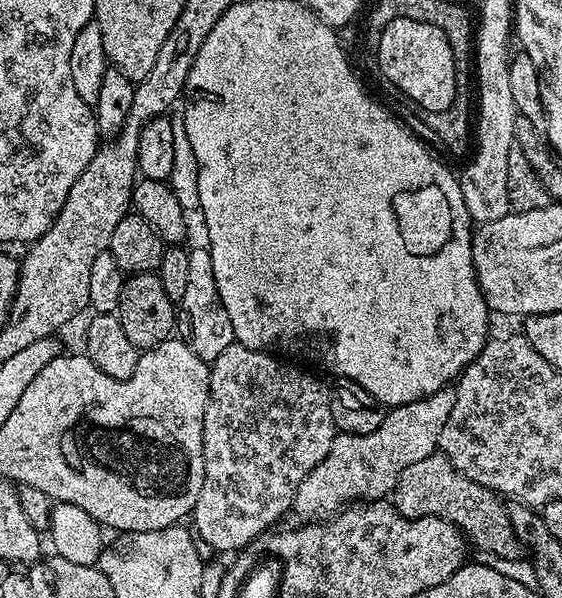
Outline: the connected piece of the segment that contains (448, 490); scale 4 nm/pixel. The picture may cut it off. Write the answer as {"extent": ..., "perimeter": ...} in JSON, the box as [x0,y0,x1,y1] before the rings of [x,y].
{"extent":[393,450,525,562],"perimeter":[[[438,450],[429,458],[421,458],[421,462],[413,462],[413,466],[405,466],[393,493],[393,503],[395,509],[410,520],[436,516],[457,526],[460,532],[467,537],[470,547],[479,552],[497,554],[497,558],[506,562],[519,562],[519,559],[524,559],[525,549],[517,538],[517,534],[513,532],[513,522],[509,522],[507,504],[485,486],[462,476],[453,466],[453,462],[449,462],[449,458]]]}

